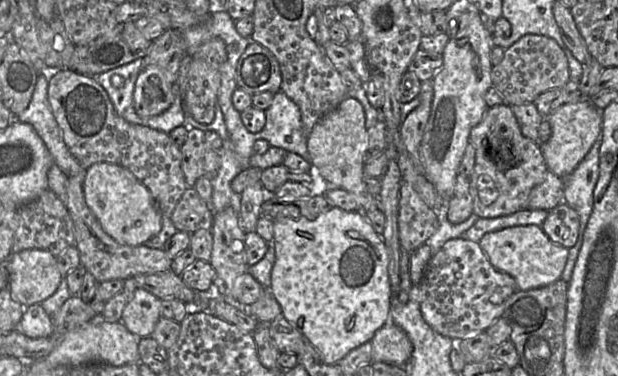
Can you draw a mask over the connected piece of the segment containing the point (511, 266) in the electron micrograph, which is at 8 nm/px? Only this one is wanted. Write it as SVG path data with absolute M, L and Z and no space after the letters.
M541 226L505 228L485 234L478 242L491 265L514 278L519 291L545 287L561 279L569 249L553 243Z

